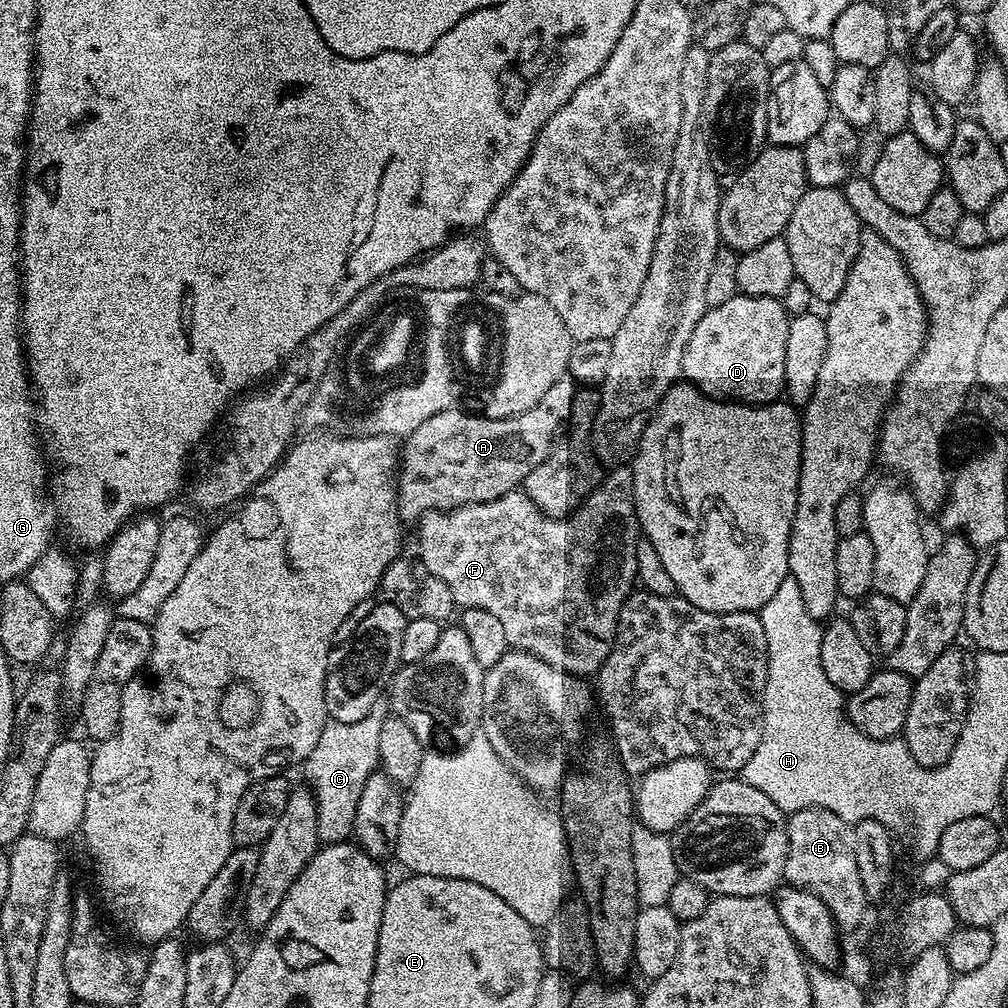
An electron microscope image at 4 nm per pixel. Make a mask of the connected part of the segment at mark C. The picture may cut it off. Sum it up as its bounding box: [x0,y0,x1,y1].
[302,701,390,843]

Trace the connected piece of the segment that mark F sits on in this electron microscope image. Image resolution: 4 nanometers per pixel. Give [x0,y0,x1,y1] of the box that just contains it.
[418,467,638,677]

